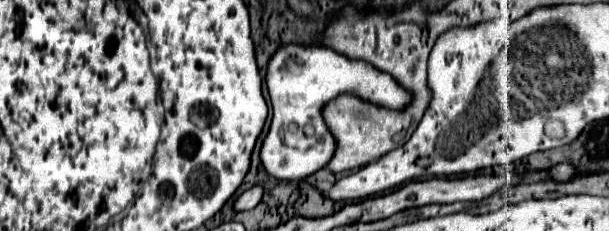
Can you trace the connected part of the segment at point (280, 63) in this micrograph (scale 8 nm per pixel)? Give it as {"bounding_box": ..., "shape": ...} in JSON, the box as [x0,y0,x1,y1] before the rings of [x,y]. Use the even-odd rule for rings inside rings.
{"bounding_box":[260,47,412,179],"shape":[[[280,47],[268,63],[266,83],[272,101],[272,125],[264,139],[260,159],[268,175],[278,179],[306,179],[328,165],[336,151],[336,139],[326,127],[322,111],[338,95],[350,93],[392,111],[402,111],[412,101],[412,93],[394,81],[392,75],[378,71],[366,61],[348,59],[330,47]]]}

